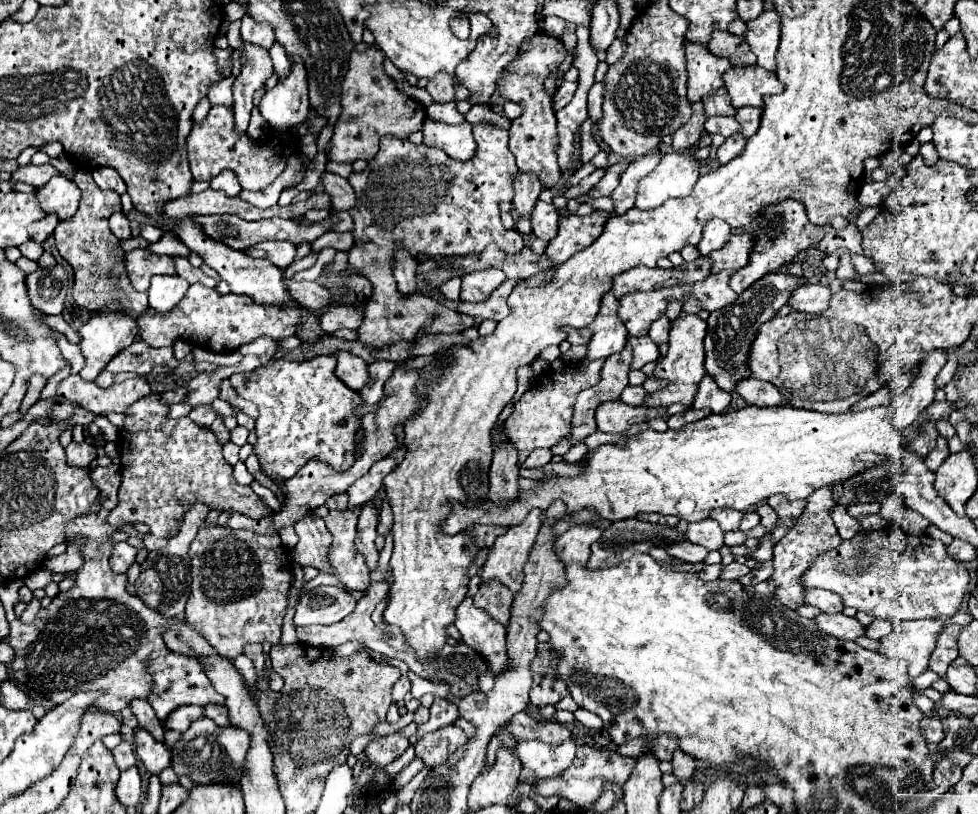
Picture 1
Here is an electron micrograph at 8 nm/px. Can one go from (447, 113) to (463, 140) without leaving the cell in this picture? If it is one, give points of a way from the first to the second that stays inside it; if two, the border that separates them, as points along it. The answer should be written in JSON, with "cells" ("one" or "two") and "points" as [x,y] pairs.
{"cells":"two","points":[[427,119],[434,119],[451,125],[461,124],[465,121]]}

